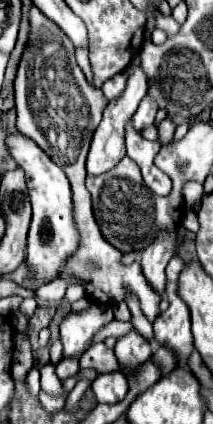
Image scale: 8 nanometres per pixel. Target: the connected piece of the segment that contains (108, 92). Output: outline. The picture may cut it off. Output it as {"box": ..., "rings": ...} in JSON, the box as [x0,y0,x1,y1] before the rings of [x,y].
{"box":[102,71,130,101],"rings":[[[124,71],[124,73],[120,73],[120,75],[114,75],[112,79],[108,79],[108,81],[102,85],[102,93],[104,93],[104,97],[106,97],[108,101],[112,101],[112,99],[116,99],[116,97],[122,95],[122,91],[126,89],[128,75],[130,75],[130,71]]]}

